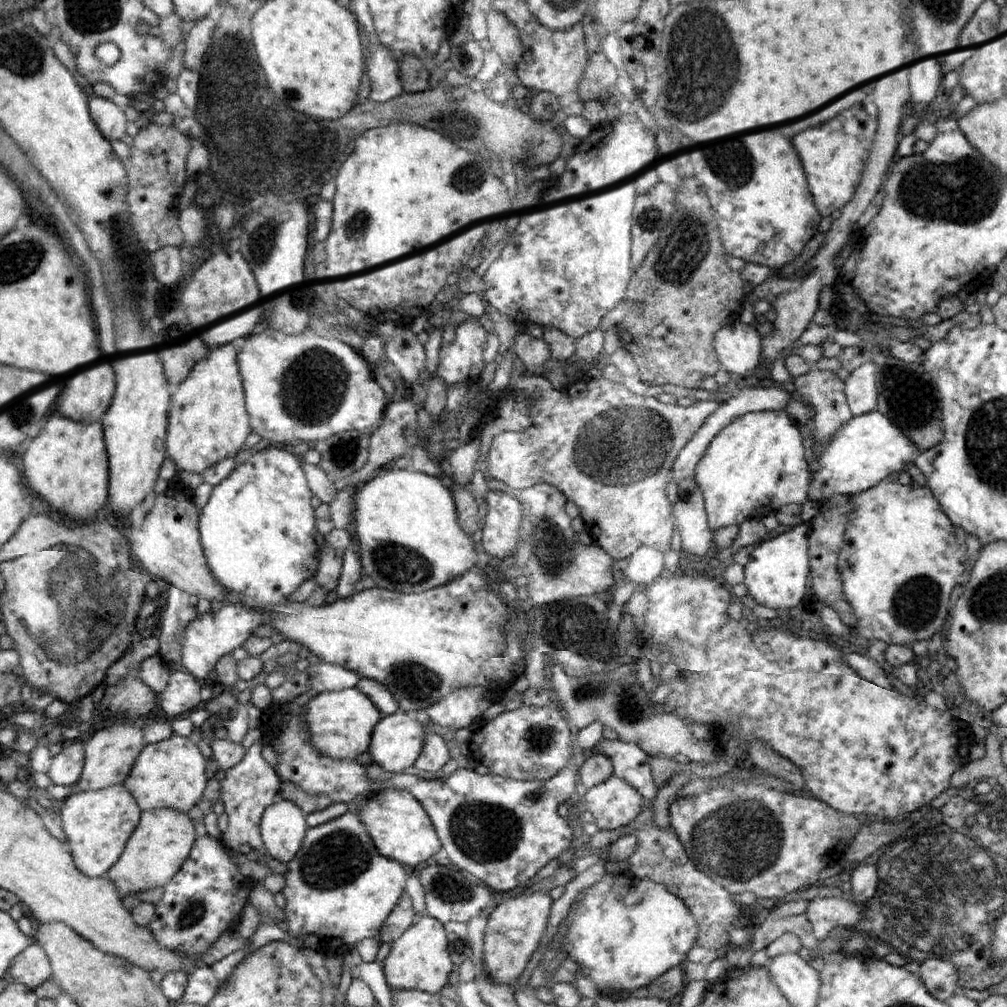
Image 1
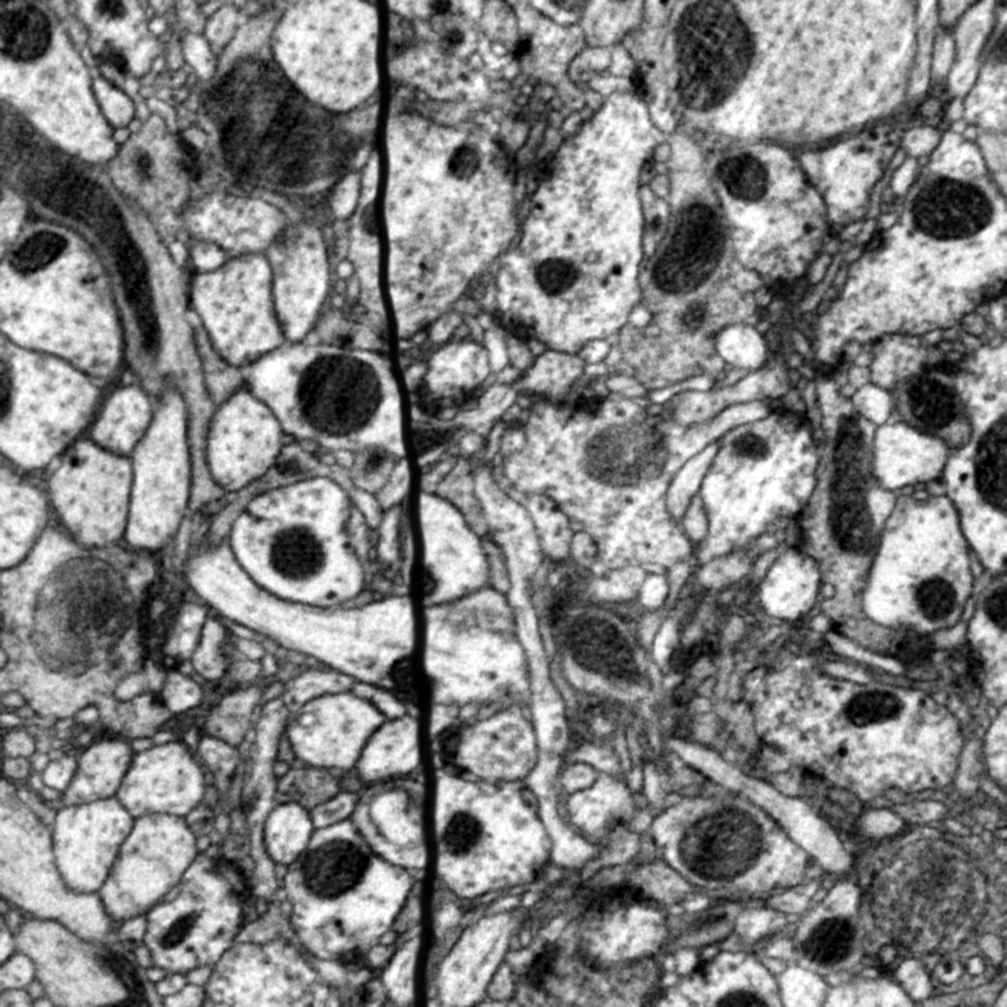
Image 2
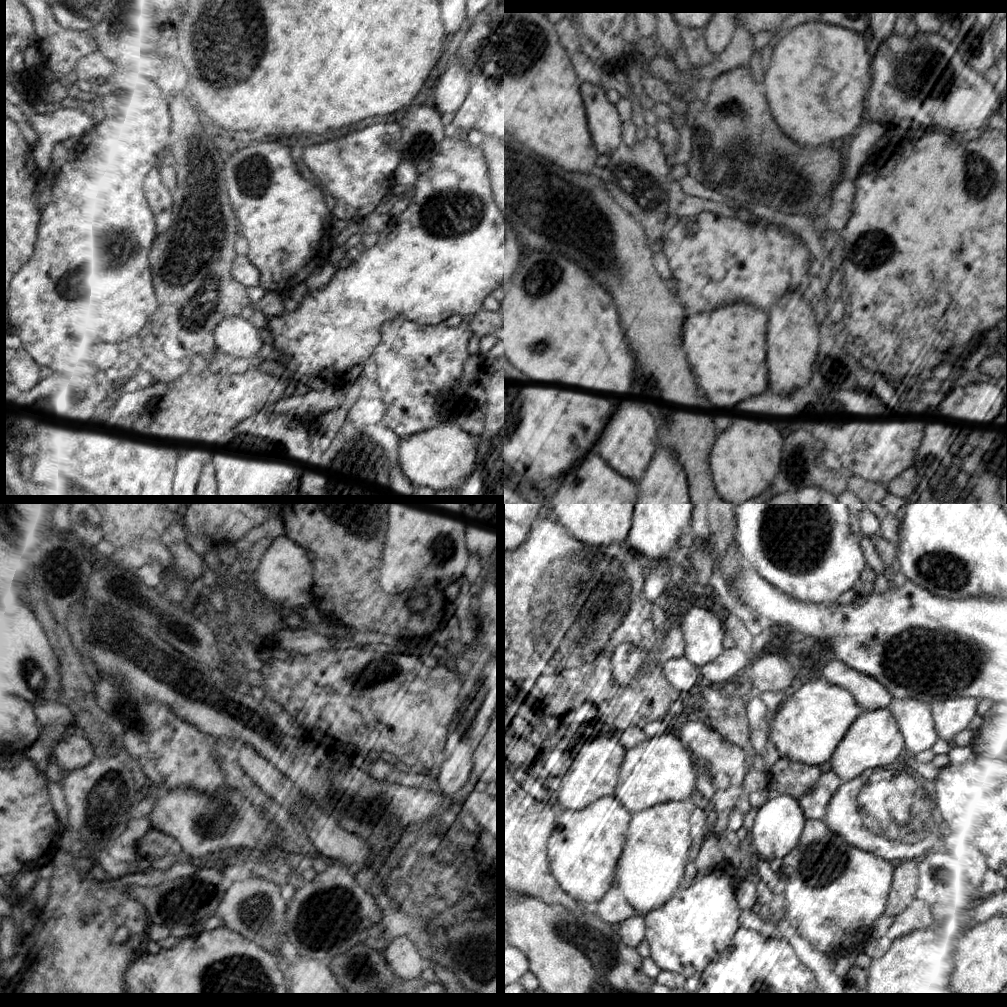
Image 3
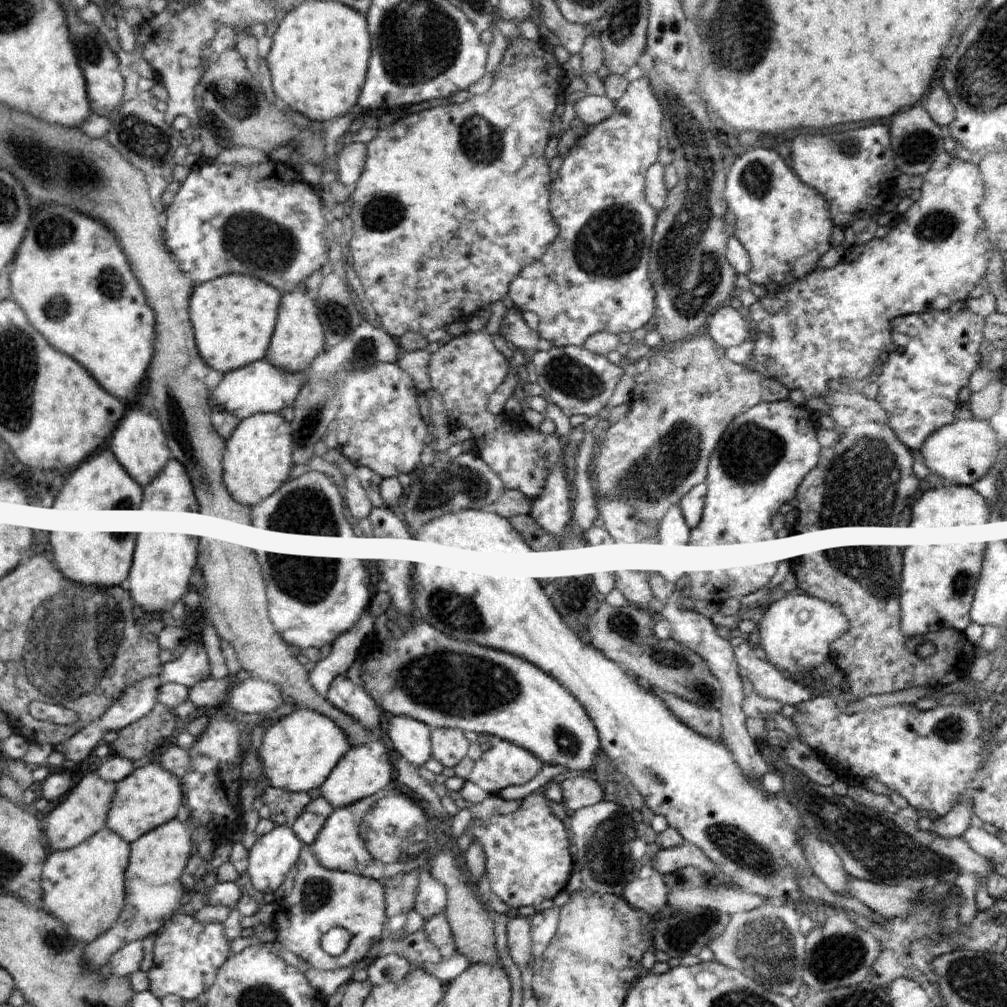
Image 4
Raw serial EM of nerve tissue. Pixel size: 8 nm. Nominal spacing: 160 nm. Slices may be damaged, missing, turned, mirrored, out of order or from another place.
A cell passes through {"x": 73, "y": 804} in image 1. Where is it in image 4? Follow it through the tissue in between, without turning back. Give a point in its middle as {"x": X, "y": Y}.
{"x": 84, "y": 887}

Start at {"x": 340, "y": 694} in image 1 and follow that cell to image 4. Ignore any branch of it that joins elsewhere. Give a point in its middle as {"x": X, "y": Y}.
{"x": 298, "y": 753}

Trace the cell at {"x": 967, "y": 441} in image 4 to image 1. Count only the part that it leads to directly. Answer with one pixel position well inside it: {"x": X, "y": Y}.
{"x": 869, "y": 447}

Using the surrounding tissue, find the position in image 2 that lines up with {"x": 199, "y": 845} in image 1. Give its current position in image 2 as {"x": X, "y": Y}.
{"x": 196, "y": 846}

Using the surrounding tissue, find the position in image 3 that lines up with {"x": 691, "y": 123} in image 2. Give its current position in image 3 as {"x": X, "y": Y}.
{"x": 199, "y": 116}

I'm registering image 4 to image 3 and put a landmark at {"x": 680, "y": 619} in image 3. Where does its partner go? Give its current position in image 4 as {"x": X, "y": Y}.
{"x": 175, "y": 644}

